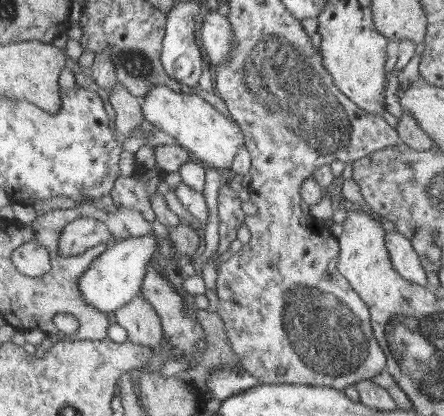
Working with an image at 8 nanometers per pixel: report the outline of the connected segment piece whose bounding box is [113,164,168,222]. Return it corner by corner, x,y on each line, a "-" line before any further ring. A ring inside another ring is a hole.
141,165
128,177
122,176
117,181
113,197
115,205
131,209
138,209
144,213
149,221
156,220
156,212
152,205
153,196
160,194
160,182
166,180
166,175
158,165
148,170

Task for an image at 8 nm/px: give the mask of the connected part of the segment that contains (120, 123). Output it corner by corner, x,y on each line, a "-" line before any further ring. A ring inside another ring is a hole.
120,82
110,94
117,118
115,120
116,129
130,137
138,126
144,124
146,120
144,115
144,98
134,96
126,85

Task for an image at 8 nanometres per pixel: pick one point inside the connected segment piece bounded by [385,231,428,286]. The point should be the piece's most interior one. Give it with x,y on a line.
405,260

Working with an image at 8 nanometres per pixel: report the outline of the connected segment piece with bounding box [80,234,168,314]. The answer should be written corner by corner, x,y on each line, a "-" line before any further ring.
155,234
128,237
118,242
116,246
109,246
94,262
90,271
80,277
80,286
86,296
86,302
106,314
116,312
126,304
130,304
134,298
142,295
149,265
155,263
152,257
156,254
156,250
167,252
167,246
165,241
162,242

